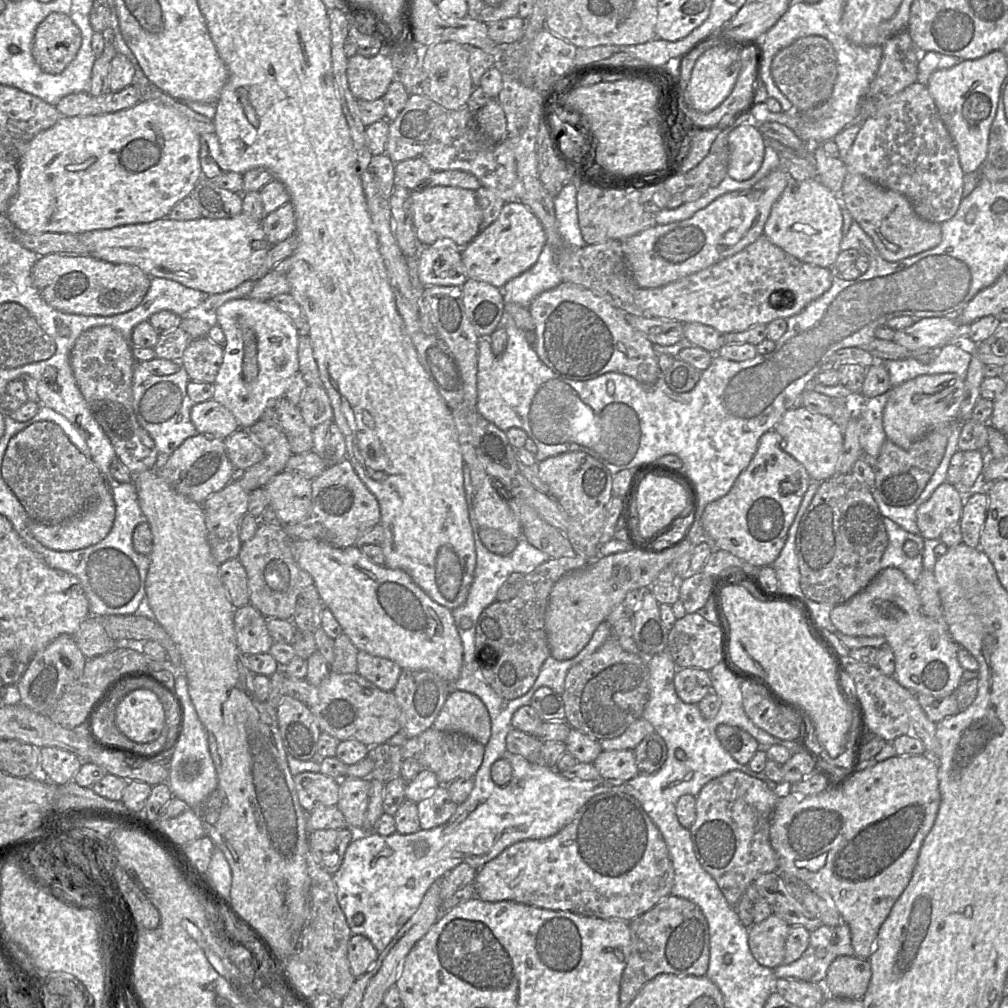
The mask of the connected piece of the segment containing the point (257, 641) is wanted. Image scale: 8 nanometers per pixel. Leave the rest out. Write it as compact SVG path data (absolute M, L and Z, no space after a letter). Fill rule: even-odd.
M250 604L235 608L234 628L238 646L244 655L268 653L274 643L266 617Z

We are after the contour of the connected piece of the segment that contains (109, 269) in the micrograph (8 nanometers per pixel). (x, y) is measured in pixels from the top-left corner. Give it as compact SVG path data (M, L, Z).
M44 255L32 268L32 281L42 298L70 314L110 316L132 310L146 295L150 280L137 266L113 264L88 255Z

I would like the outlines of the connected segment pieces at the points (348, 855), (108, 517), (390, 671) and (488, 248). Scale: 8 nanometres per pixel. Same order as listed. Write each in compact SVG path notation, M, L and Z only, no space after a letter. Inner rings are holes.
M470 494L470 497L466 497L466 503L467 503L469 520L470 520L470 524L471 524L472 531L473 531L473 537L474 537L474 543L475 543L475 549L476 549L476 567L475 567L475 571L474 571L474 579L473 579L473 582L471 584L471 587L470 587L469 594L468 594L466 602L463 605L461 605L460 607L451 610L453 618L454 618L454 622L455 622L455 625L456 625L456 628L457 628L457 631L459 633L459 636L461 638L462 645L463 645L463 662L462 662L462 667L461 667L459 677L457 678L457 680L455 680L455 681L453 681L452 683L449 683L449 684L450 684L450 692L464 691L464 692L472 693L472 694L474 694L474 695L476 695L477 697L480 698L480 700L486 706L486 708L487 708L487 710L489 712L489 715L490 715L491 736L490 736L490 739L489 739L488 743L485 745L485 754L484 754L482 764L481 764L480 768L478 769L478 771L476 772L476 774L474 776L473 790L470 793L469 797L463 803L458 805L455 813L449 819L448 822L446 822L445 824L443 824L441 826L433 828L433 829L428 829L428 830L420 829L416 833L407 834L407 835L400 834L398 832L395 832L395 833L393 833L393 834L391 834L389 836L383 836L383 835L380 835L380 834L378 834L376 832L369 832L369 833L363 833L362 832L362 833L359 833L350 842L350 844L348 845L348 847L347 847L347 849L345 851L345 854L344 854L344 859L342 861L342 864L341 864L339 870L335 874L333 874L333 881L334 881L335 888L336 888L337 901L338 901L338 904L339 904L341 910L343 911L343 913L345 915L346 922L347 922L347 924L348 924L348 926L349 926L349 928L351 930L352 935L362 935L362 936L366 937L367 939L370 940L370 942L373 944L373 946L375 947L375 949L379 953L382 952L388 946L388 944L395 937L395 935L399 932L399 930L406 924L406 922L417 911L417 909L419 908L419 905L421 904L421 902L423 900L424 895L426 894L426 892L428 891L430 886L437 879L442 878L445 874L447 874L449 871L451 871L456 866L458 866L460 864L469 864L470 866L476 868L477 872L478 872L478 870L481 867L483 867L484 864L486 864L489 861L491 861L492 859L494 859L503 850L505 850L507 847L511 846L512 844L514 844L516 842L519 842L519 841L522 841L522 840L546 839L546 838L549 838L549 837L555 835L556 833L558 833L564 826L566 826L574 818L574 816L579 811L579 809L588 800L590 800L592 797L594 797L594 796L596 796L598 794L608 793L608 792L621 792L621 793L626 793L626 794L628 794L630 796L634 795L639 800L642 807L646 807L647 802L648 802L647 801L648 797L644 796L644 794L642 792L639 792L637 789L635 790L634 786L632 787L632 791L629 792L628 789L625 789L623 787L624 783L617 783L617 782L613 782L613 781L601 781L600 782L597 779L593 779L593 780L571 780L571 779L567 779L567 778L563 777L561 775L561 773L558 772L556 769L540 766L540 765L537 765L537 764L532 764L529 761L527 761L523 756L518 755L518 754L513 754L513 753L511 753L511 752L509 752L507 750L506 737L507 737L507 734L510 732L510 730L513 729L513 727L512 727L512 717L513 717L514 713L520 707L525 706L525 705L529 705L530 701L532 699L532 696L534 695L534 693L540 687L548 687L548 688L552 689L554 692L556 692L557 694L561 695L564 692L564 689L565 689L565 678L566 678L566 675L567 675L568 671L574 665L580 663L581 661L586 659L587 657L591 656L594 652L596 652L605 643L605 641L612 635L612 626L610 626L607 623L606 620L603 621L601 624L599 624L599 626L594 631L594 633L592 635L592 638L590 639L588 644L574 658L571 658L569 660L559 661L559 660L556 660L555 658L553 658L552 656L549 656L545 660L545 662L543 663L543 665L541 667L541 670L540 670L540 673L539 673L534 685L532 686L532 688L525 695L523 695L523 696L521 696L519 698L513 699L513 700L507 700L507 699L504 699L504 698L500 697L499 695L497 695L494 692L494 690L480 676L479 668L478 668L478 665L477 665L476 660L474 658L474 653L475 653L475 629L476 629L477 620L478 620L480 614L483 612L483 610L485 608L487 608L489 605L491 605L492 603L497 601L496 600L497 593L498 593L500 587L503 585L503 583L508 579L510 574L512 574L512 573L521 573L523 575L526 575L526 574L530 573L531 571L533 571L540 564L545 563L548 560L550 560L551 557L548 554L546 554L546 553L542 552L541 550L539 550L539 549L535 548L534 546L532 546L523 537L521 537L518 540L517 546L514 549L514 551L511 554L507 555L507 556L501 556L501 555L497 555L497 554L494 554L494 553L490 552L483 545L483 543L480 540L479 534L478 534L479 525L478 525L477 521L476 521L476 517L475 517L475 513L474 513L473 498L474 498L474 495ZM501 758L507 759L510 762L511 767L512 767L512 778L511 778L510 782L506 786L496 785L494 783L494 781L492 780L492 777L491 777L491 767L492 767L493 763L496 762L497 760L501 759Z
M103 484L100 494L83 512L55 525L46 525L35 521L29 522L30 534L43 546L57 551L73 551L94 545L103 540L110 532L115 518L115 502L112 492Z
M359 651L357 656L357 674L361 675L379 689L392 691L403 669L394 661L373 656L365 651Z
M520 201L506 203L497 219L487 228L481 230L469 244L461 249L462 262L468 279L486 282L501 289L511 279L531 268L536 263L545 245L545 231L530 209Z

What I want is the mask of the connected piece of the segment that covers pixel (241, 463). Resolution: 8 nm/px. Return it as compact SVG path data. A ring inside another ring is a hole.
M239 429L224 439L227 456L234 469L243 471L260 462L263 450L252 440L248 429Z

